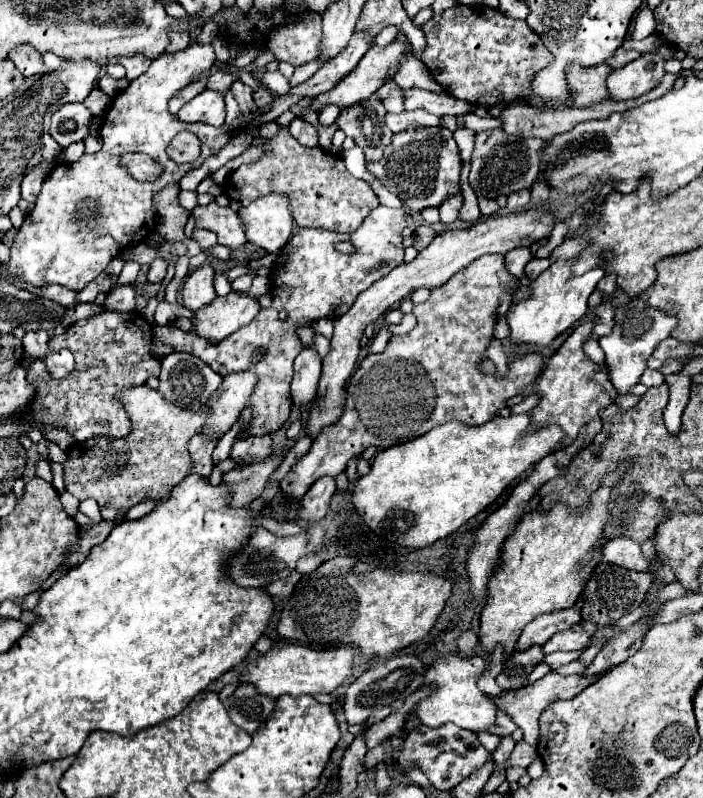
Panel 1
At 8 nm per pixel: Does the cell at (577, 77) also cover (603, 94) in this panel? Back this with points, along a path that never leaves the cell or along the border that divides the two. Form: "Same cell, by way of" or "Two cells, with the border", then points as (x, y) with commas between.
Same cell, by way of (580, 85)

